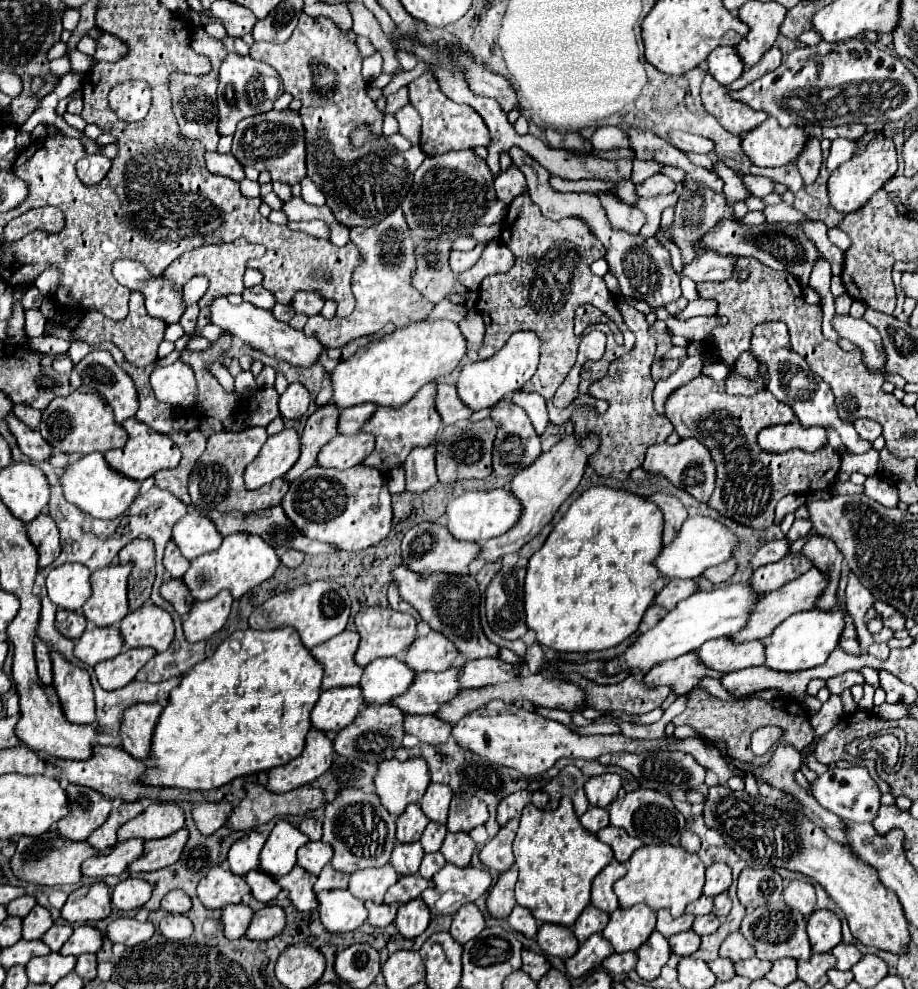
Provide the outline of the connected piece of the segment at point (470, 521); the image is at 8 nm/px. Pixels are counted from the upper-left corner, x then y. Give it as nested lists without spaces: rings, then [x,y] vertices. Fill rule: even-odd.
[[[495,488],[487,492],[465,492],[447,504],[445,516],[447,516],[447,530],[455,540],[479,542],[501,536],[505,534],[505,530],[511,530],[513,522],[517,522],[517,518],[521,516],[521,504],[505,488]]]

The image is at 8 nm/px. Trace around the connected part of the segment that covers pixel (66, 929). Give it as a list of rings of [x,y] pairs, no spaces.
[[[53,924],[41,940],[43,940],[53,952],[57,952],[57,950],[67,942],[67,938],[69,938],[71,934],[73,934],[73,928],[71,928],[69,924],[63,924],[63,926]]]

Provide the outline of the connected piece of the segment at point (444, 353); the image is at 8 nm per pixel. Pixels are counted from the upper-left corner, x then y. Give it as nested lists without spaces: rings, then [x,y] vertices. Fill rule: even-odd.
[[[413,322],[387,334],[381,340],[369,342],[367,346],[359,348],[351,358],[341,360],[331,372],[331,402],[339,410],[365,402],[373,402],[375,406],[399,408],[409,402],[421,386],[453,372],[465,352],[465,338],[457,330],[455,322]]]

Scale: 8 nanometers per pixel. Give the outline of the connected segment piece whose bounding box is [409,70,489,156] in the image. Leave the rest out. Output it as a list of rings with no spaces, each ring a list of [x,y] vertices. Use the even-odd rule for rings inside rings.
[[[423,72],[417,80],[409,84],[409,100],[419,110],[423,126],[421,126],[421,150],[427,156],[445,154],[449,150],[465,150],[475,146],[487,146],[489,142],[489,130],[485,122],[479,118],[471,106],[461,106],[449,100],[441,88],[437,86],[437,78],[433,78],[433,72]]]

